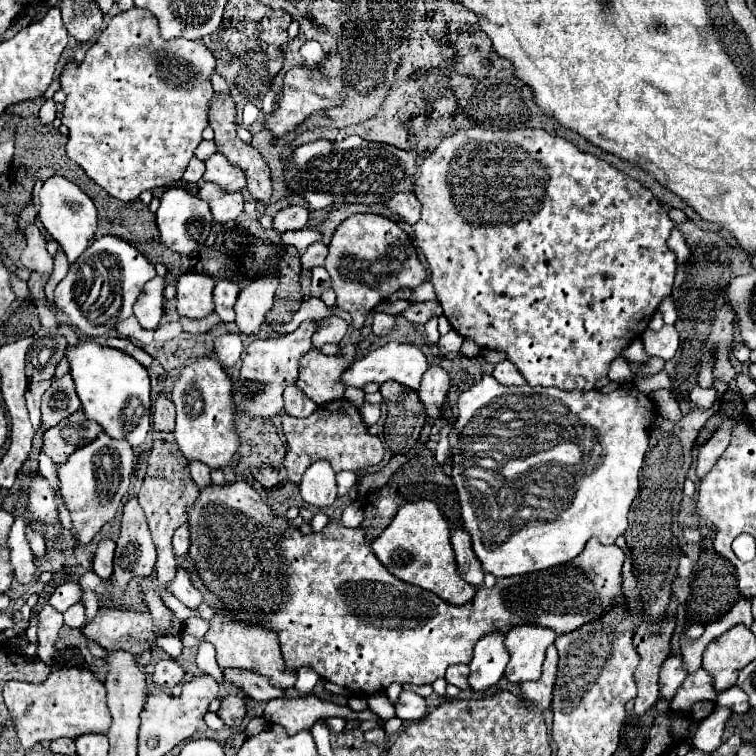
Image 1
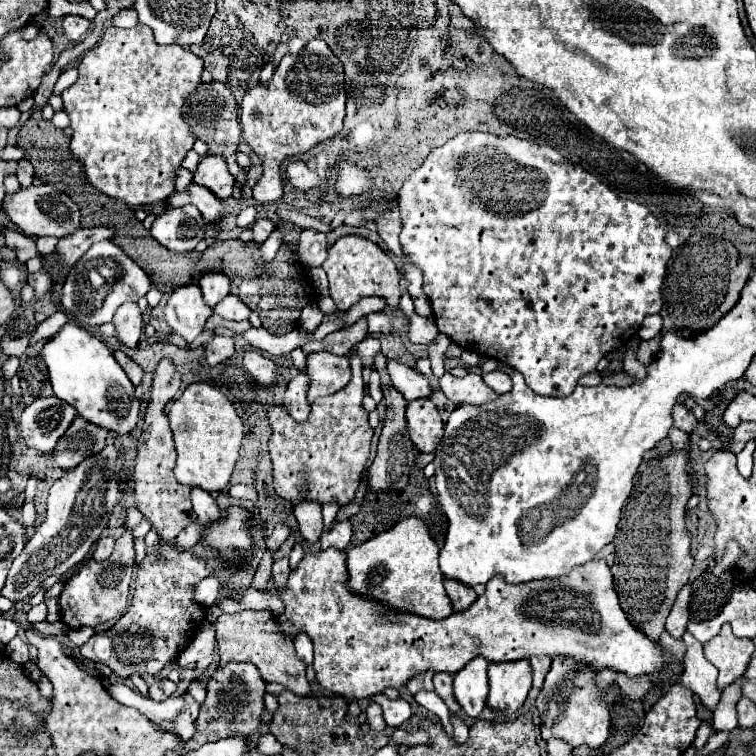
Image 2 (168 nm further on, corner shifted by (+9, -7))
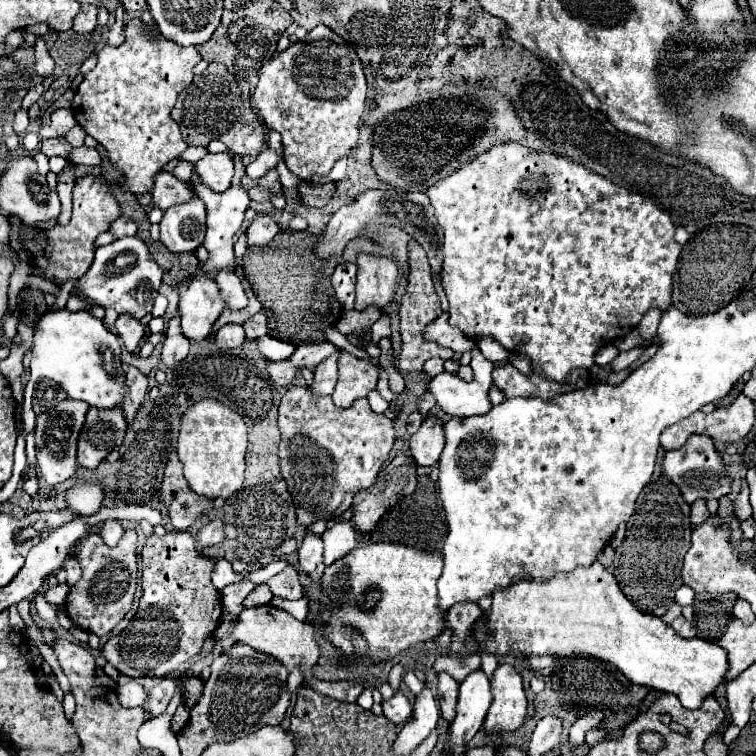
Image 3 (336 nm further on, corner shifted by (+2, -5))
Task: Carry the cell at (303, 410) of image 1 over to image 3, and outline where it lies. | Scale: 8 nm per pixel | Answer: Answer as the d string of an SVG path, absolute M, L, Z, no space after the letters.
M334 353L330 357L326 357L314 371L314 383L310 385L310 389L314 393L320 395L332 395L334 385L338 381L338 357L340 353Z

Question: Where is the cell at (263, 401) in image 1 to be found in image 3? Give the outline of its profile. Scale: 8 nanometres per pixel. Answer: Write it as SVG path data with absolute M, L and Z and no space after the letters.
M442 313L428 329L426 329L426 339L436 341L442 347L450 347L454 351L472 351L476 347L474 341L470 341L464 333L460 333L456 327L448 323L448 313Z

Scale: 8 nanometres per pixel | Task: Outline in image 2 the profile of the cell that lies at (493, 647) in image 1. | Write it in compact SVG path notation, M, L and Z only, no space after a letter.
M479 655L479 657L471 659L455 675L455 681L453 681L455 699L461 703L463 711L469 717L477 717L481 713L481 709L487 705L487 695L489 695L487 665L489 665L489 661Z

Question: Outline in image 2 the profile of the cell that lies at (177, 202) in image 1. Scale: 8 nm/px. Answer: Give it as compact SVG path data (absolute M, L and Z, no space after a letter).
M193 205L169 209L155 217L151 235L169 251L193 251L205 237L205 219Z

